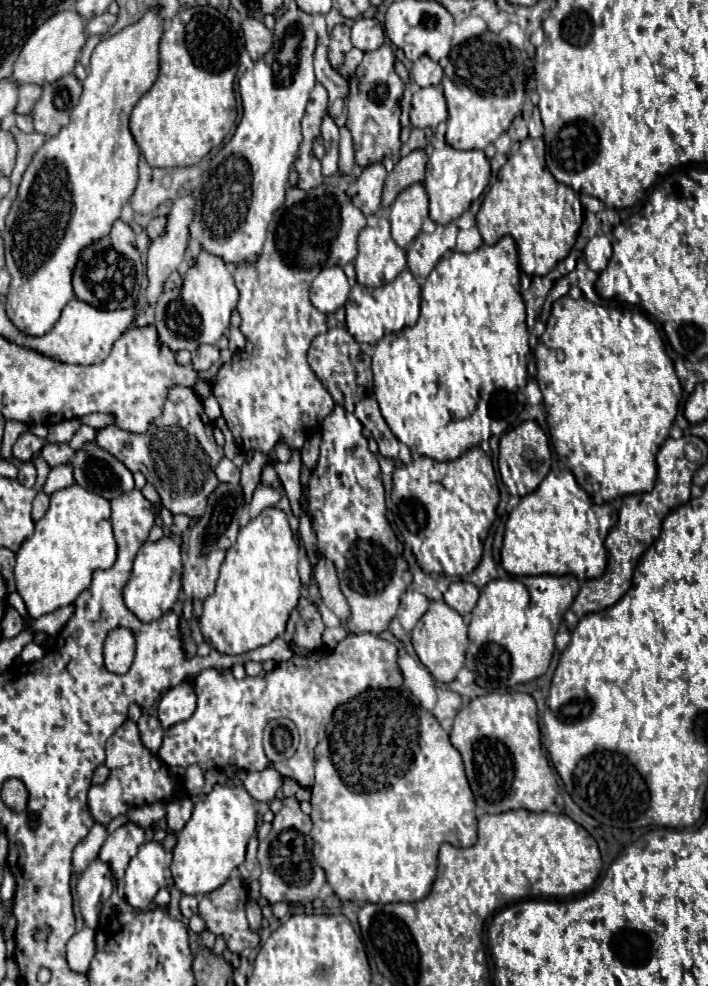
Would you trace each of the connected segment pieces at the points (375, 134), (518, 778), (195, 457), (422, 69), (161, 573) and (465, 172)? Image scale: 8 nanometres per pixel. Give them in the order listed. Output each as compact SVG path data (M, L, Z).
M380 46L364 54L364 60L356 68L354 78L350 80L348 96L348 120L346 128L354 140L356 164L360 168L382 162L384 156L398 156L400 152L400 100L404 94L404 84L394 72L396 56L390 46Z
M522 692L486 694L486 696L474 698L468 706L464 706L456 714L454 728L450 732L450 742L462 754L476 806L482 808L484 812L500 814L500 812L518 810L518 808L524 808L530 812L544 812L554 804L554 798L558 796L558 782L549 761L542 752L536 702L530 694L522 694Z
M174 386L168 392L164 412L156 418L146 434L128 434L116 426L106 426L96 432L96 444L120 458L130 472L142 472L146 480L158 490L162 506L172 514L188 514L200 518L206 508L206 500L218 486L214 476L216 464L222 460L224 450L214 442L214 424L206 416L202 400L192 388Z
M420 58L414 64L412 80L418 86L438 86L442 78L444 78L444 70L442 70L442 66L438 62L432 62L430 58Z
M160 538L158 542L144 542L134 558L134 568L130 582L124 588L124 604L134 612L142 622L152 622L168 612L180 594L180 576L182 576L182 558L180 546L172 538Z
M444 146L442 150L434 150L426 164L426 192L429 198L429 216L436 224L450 224L462 212L470 208L470 204L484 192L490 180L490 160L482 150L456 150L452 146Z

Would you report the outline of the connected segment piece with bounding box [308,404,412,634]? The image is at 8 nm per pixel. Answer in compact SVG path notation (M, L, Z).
M334 406L332 414L322 422L322 444L320 444L320 460L312 470L310 488L308 488L308 514L312 518L312 528L318 538L318 552L328 558L338 572L340 588L350 604L352 616L346 622L346 630L352 634L372 632L380 634L388 628L394 618L400 596L412 582L412 574L408 570L406 560L396 548L396 536L386 520L386 502L384 502L384 486L380 478L380 466L376 456L368 450L368 442L362 436L360 420L344 410L344 406Z

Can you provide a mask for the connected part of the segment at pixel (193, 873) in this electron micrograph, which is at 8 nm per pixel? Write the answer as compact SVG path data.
M214 786L214 790L202 796L192 812L192 818L178 834L178 842L172 852L172 878L180 892L202 896L220 888L234 868L244 862L246 844L256 832L256 810L252 796L236 786Z

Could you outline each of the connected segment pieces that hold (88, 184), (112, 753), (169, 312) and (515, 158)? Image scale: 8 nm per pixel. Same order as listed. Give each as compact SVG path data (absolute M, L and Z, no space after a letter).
M148 10L140 18L140 22L136 22L136 24L124 28L122 32L118 32L118 34L102 40L94 48L92 60L90 60L88 78L84 80L84 92L80 96L80 102L76 104L76 108L70 114L70 124L64 126L56 136L52 136L52 138L48 138L44 142L44 146L36 152L36 158L32 158L28 170L22 176L16 202L12 204L12 210L8 212L8 218L6 218L6 232L10 234L10 238L4 238L4 242L6 242L6 270L12 276L10 290L6 294L6 314L14 322L14 326L18 330L22 330L24 334L44 336L48 330L52 330L52 326L60 318L62 308L74 298L74 294L72 294L72 270L76 268L76 262L80 260L80 250L84 250L84 246L90 246L92 242L96 242L96 238L104 238L104 234L108 234L108 230L112 228L112 224L118 220L122 206L132 198L132 190L136 190L136 182L138 182L138 156L140 156L140 152L138 152L138 146L136 146L130 130L128 130L128 118L130 118L130 112L136 106L136 102L150 90L150 86L154 84L154 80L158 76L158 42L160 42L160 36L162 36L162 20L158 18L156 10Z
M126 720L106 742L106 766L110 768L110 776L104 784L92 786L88 792L88 808L94 822L108 826L108 822L120 814L128 814L128 810L154 802L170 802L186 796L182 788L182 778L174 778L168 774L168 766L160 758L156 758L140 740L140 730L132 720Z
M202 250L194 256L194 264L182 274L182 286L164 292L156 302L156 330L162 344L170 350L196 350L200 344L216 344L230 326L230 312L238 304L238 288L232 272L222 258Z
M528 137L500 168L498 180L484 196L480 212L476 214L476 226L486 244L496 244L502 236L512 236L518 246L522 270L530 276L544 276L568 256L583 219L579 194L558 184L548 172L543 138Z

